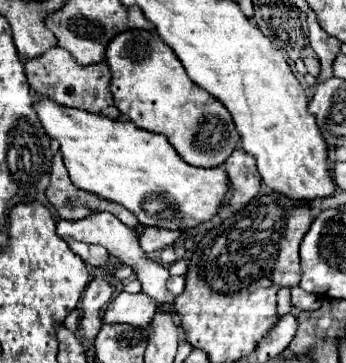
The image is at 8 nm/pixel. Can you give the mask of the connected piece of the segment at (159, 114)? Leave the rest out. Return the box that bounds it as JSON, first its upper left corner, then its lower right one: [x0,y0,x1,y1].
[106,30,240,168]

